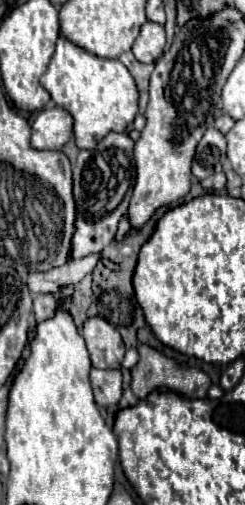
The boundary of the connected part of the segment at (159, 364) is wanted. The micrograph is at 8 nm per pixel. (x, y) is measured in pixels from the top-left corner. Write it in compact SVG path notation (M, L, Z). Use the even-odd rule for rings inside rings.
M147 344L139 346L139 362L131 370L131 376L133 376L131 388L137 394L137 398L145 398L149 392L153 392L157 388L169 388L169 390L173 390L173 392L177 392L185 398L207 398L207 390L211 386L211 380L205 372L201 372L201 370L194 367L185 369L184 365L163 356L161 352L157 352L155 348L151 348Z

